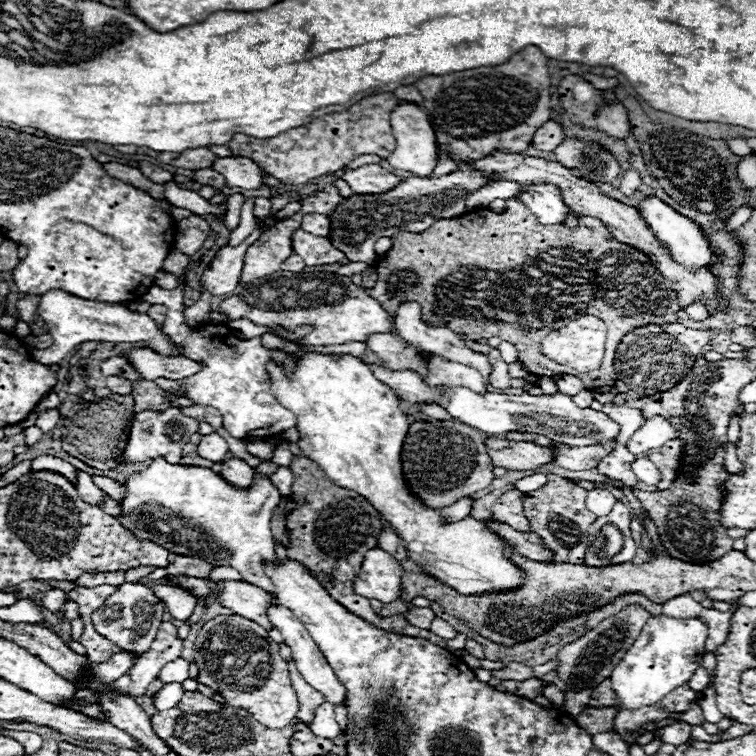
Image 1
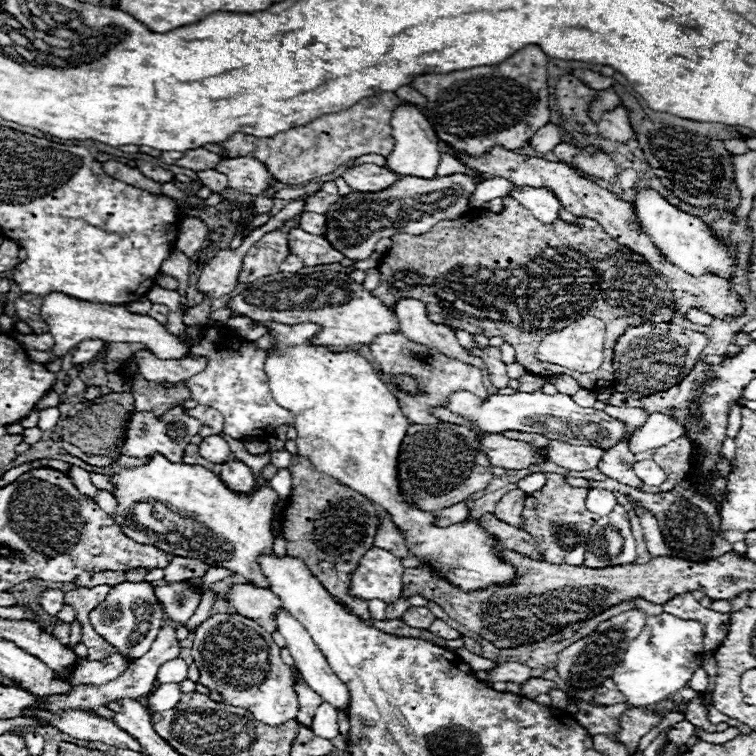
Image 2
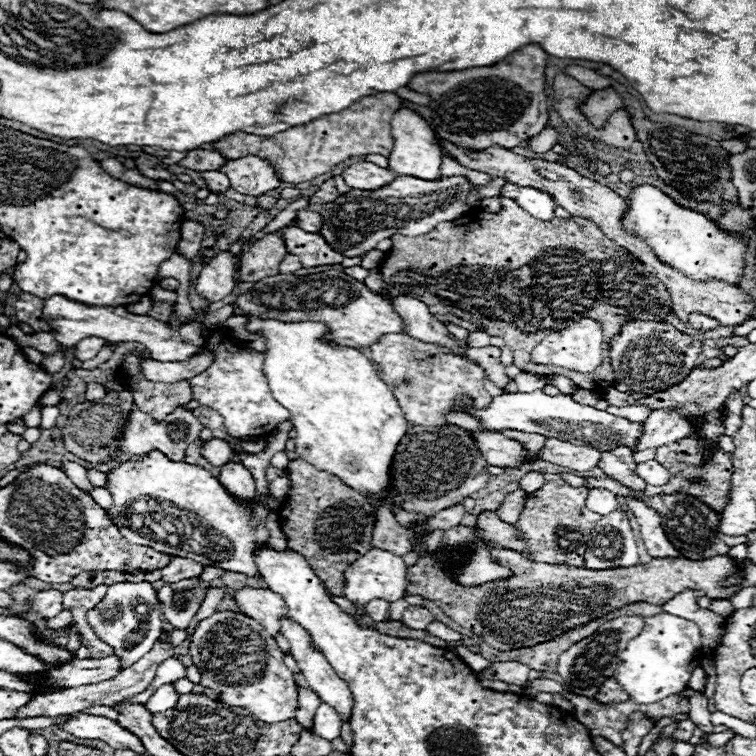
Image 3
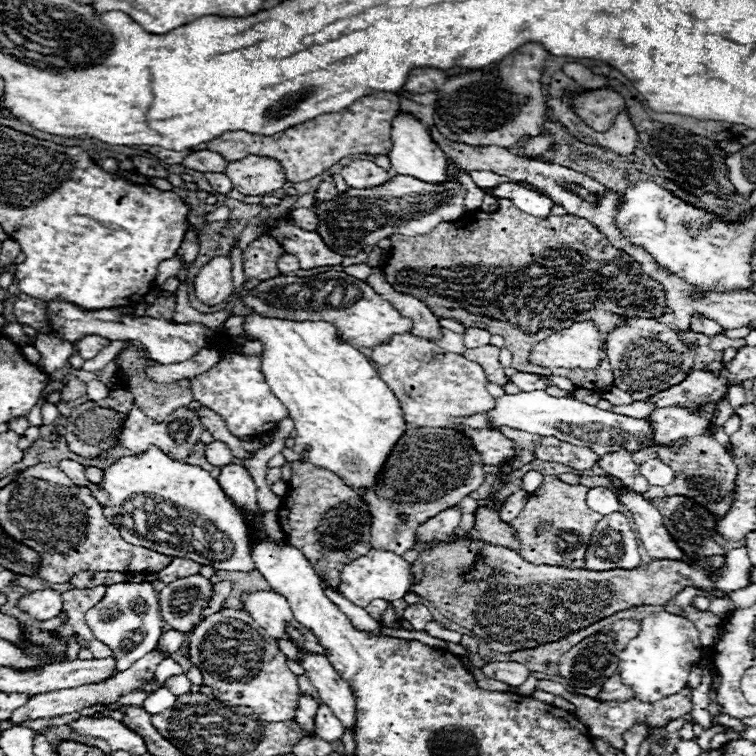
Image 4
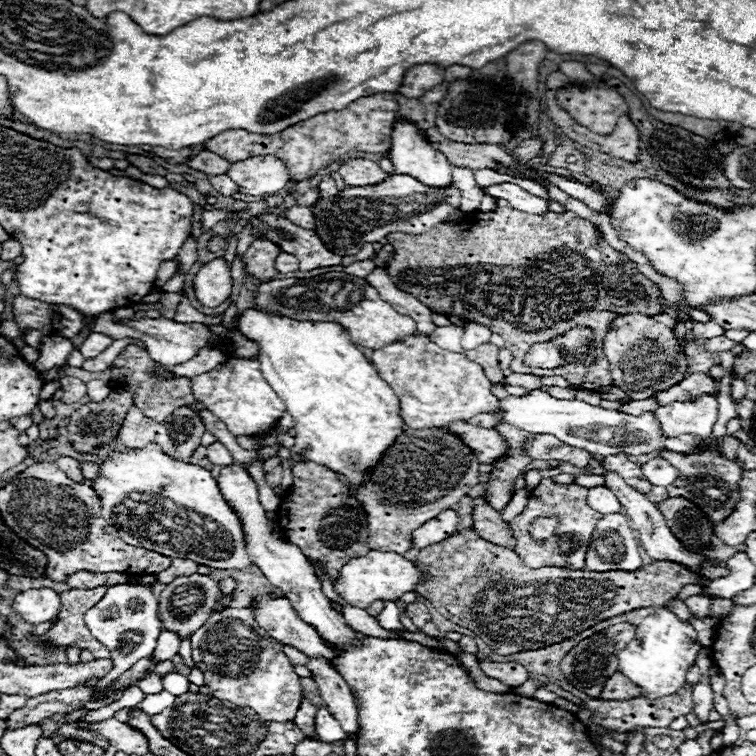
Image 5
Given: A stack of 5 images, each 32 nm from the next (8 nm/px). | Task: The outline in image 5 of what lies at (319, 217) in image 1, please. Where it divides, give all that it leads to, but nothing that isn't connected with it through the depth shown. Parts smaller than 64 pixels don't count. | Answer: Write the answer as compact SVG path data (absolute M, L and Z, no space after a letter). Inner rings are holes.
M290 206L288 210L282 212L282 216L288 218L290 222L294 222L296 226L302 226L302 228L308 228L308 230L314 228L314 216L312 216L312 212L310 212L308 208L304 208L304 206Z

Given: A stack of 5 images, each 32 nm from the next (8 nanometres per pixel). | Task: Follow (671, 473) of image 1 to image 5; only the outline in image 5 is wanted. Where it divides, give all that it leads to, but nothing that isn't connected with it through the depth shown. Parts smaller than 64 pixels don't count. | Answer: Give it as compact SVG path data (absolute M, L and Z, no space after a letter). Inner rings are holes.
M706 438L708 444L712 448L708 448L706 452L702 454L690 454L690 456L682 456L682 454L676 454L676 452L660 452L662 458L666 458L670 464L676 464L676 468L680 470L680 476L676 478L676 482L672 482L666 490L668 490L668 496L680 496L680 498L688 498L690 502L698 504L700 510L704 512L704 516L716 526L720 524L722 520L726 520L730 516L730 512L736 508L738 500L740 500L740 478L742 478L742 470L722 458L718 452L716 452L716 444L710 438Z

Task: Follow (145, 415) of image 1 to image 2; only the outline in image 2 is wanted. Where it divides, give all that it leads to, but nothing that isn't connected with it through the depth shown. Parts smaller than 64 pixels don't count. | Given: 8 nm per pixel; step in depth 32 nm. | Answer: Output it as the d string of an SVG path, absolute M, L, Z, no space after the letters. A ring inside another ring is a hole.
M174 408L168 414L164 414L162 418L154 418L154 414L150 414L150 412L134 410L132 418L128 422L128 428L126 428L126 440L122 444L122 454L130 454L130 456L136 456L136 458L148 458L154 452L158 452L158 454L164 454L168 460L182 462L184 448L200 432L200 426L202 424L196 418L188 416L184 412L184 408Z

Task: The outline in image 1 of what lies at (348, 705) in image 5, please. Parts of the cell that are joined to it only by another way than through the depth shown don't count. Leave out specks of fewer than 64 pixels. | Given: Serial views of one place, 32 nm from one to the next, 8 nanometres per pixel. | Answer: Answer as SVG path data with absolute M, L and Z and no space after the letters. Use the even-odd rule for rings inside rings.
M280 604L274 606L274 608L270 608L268 616L270 616L270 620L274 622L274 626L282 632L284 642L290 646L290 650L292 650L292 658L294 658L296 668L298 668L298 672L302 674L302 678L304 678L314 690L322 692L324 698L326 698L328 702L332 702L332 704L344 704L344 702L346 702L346 688L340 684L340 680L336 678L336 674L334 674L332 668L328 666L324 654L322 654L320 648L314 644L314 640L310 638L308 630L304 628L304 624L302 624L302 622L300 622L300 620L288 610L288 608L284 608L284 606L280 606Z

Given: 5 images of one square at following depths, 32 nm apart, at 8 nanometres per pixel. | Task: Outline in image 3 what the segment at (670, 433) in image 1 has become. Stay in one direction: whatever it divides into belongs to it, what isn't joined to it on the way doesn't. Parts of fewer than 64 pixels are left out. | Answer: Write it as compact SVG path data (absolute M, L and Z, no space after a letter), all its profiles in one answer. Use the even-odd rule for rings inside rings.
M654 410L646 420L644 436L636 444L638 450L666 446L668 442L676 442L680 438L688 438L696 432L694 422L684 416L680 410Z

